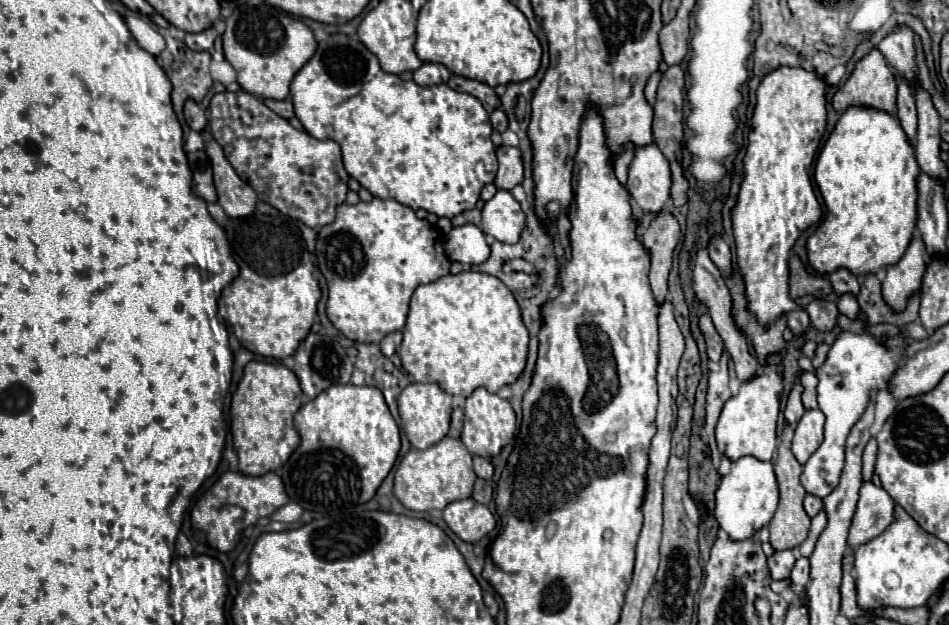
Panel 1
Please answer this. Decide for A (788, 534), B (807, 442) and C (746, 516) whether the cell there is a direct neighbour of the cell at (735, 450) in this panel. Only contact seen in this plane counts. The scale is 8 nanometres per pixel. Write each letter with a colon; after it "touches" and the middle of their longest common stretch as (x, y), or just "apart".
A: touches (775, 448)
B: apart
C: touches (752, 456)

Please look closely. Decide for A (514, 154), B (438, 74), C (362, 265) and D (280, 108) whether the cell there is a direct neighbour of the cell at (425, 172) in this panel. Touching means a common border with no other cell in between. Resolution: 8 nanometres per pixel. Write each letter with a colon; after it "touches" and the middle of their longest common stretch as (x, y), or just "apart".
A: touches (497, 165)
B: touches (428, 86)
C: touches (397, 201)
D: touches (293, 106)

